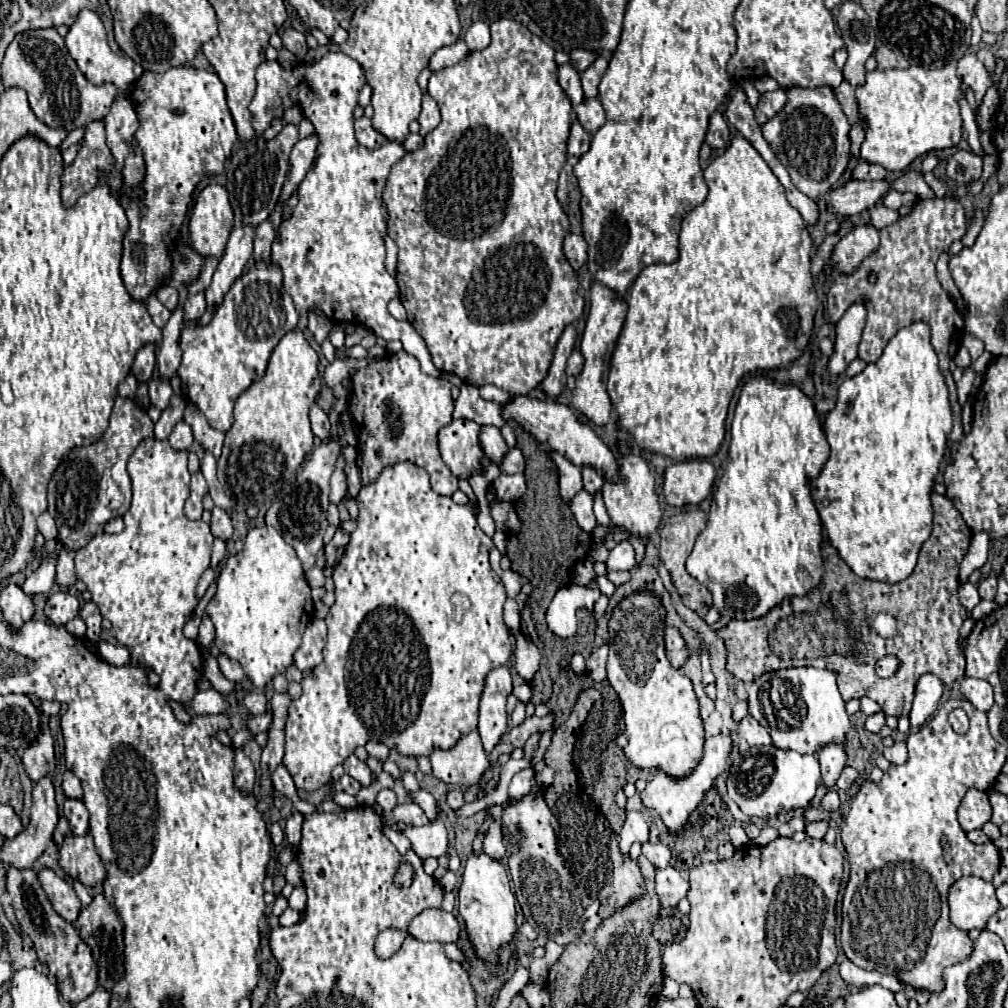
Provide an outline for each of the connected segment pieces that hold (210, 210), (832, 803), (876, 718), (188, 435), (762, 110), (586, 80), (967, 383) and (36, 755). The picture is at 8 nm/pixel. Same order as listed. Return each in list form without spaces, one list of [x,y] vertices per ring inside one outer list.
[[[218,184],[206,186],[200,192],[190,216],[190,238],[194,250],[202,254],[202,258],[220,258],[232,226],[234,212],[226,190]]]
[[[828,790],[828,794],[824,796],[824,800],[821,801],[822,810],[826,812],[832,812],[832,810],[838,810],[840,806],[840,800],[838,800],[838,794],[836,790]]]
[[[876,712],[876,714],[872,714],[872,716],[866,718],[866,728],[870,732],[874,732],[874,734],[878,734],[884,724],[886,724],[886,714],[884,712]]]
[[[178,422],[174,432],[172,432],[172,436],[168,438],[168,442],[170,442],[170,446],[174,450],[188,450],[192,446],[192,442],[194,442],[190,426],[186,422]]]
[[[774,90],[774,92],[762,94],[760,96],[760,102],[756,106],[756,122],[758,124],[768,122],[774,114],[778,114],[778,110],[782,110],[784,104],[786,104],[784,90]]]
[[[598,56],[596,62],[580,74],[582,78],[582,88],[584,88],[584,98],[596,98],[598,96],[598,82],[602,80],[602,74],[606,72],[608,60],[604,56]]]
[[[966,368],[962,380],[958,382],[958,402],[960,402],[960,406],[966,404],[966,398],[972,390],[972,380],[974,380],[974,372],[972,372],[972,368]]]
[[[42,716],[42,734],[36,738],[34,746],[24,750],[22,754],[24,770],[28,772],[32,782],[38,782],[46,774],[50,774],[56,768],[56,756],[54,756],[54,740],[48,730],[48,720]]]

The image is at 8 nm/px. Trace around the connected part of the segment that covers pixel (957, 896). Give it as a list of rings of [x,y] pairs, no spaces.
[[[966,876],[954,882],[948,890],[950,922],[964,932],[972,928],[984,928],[988,918],[1000,910],[1000,902],[994,894],[992,882],[976,876]]]

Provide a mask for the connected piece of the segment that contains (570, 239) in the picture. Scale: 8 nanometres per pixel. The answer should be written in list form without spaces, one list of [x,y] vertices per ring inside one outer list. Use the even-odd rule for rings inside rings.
[[[568,234],[564,238],[564,256],[568,258],[568,262],[572,264],[574,270],[584,266],[586,258],[588,258],[588,244],[586,244],[586,240],[582,236],[578,236],[578,234]]]

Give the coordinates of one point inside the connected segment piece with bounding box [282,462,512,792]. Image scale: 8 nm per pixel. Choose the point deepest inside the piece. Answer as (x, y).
(399, 668)

